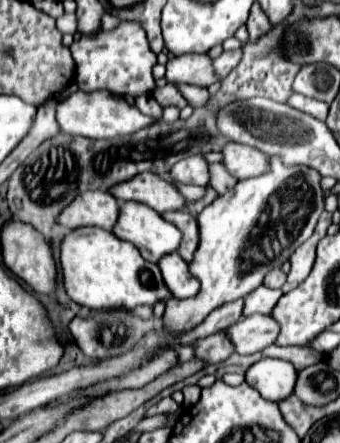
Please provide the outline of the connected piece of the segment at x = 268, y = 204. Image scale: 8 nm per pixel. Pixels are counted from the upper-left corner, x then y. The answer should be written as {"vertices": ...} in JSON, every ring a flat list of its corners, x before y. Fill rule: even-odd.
{"vertices":[[272,157,270,171,262,177,242,179,232,191,218,195,204,211,198,215,198,229,200,229,200,243,194,259,190,261,190,273,200,281,198,295,190,299,168,299,166,311,162,315,162,327,170,327,170,331,190,331,210,311,232,303,234,299,244,299,248,293,258,289,274,267,280,267,290,255,314,233,316,221,324,211,324,197,320,187,320,175,308,167,284,167,278,157]]}

